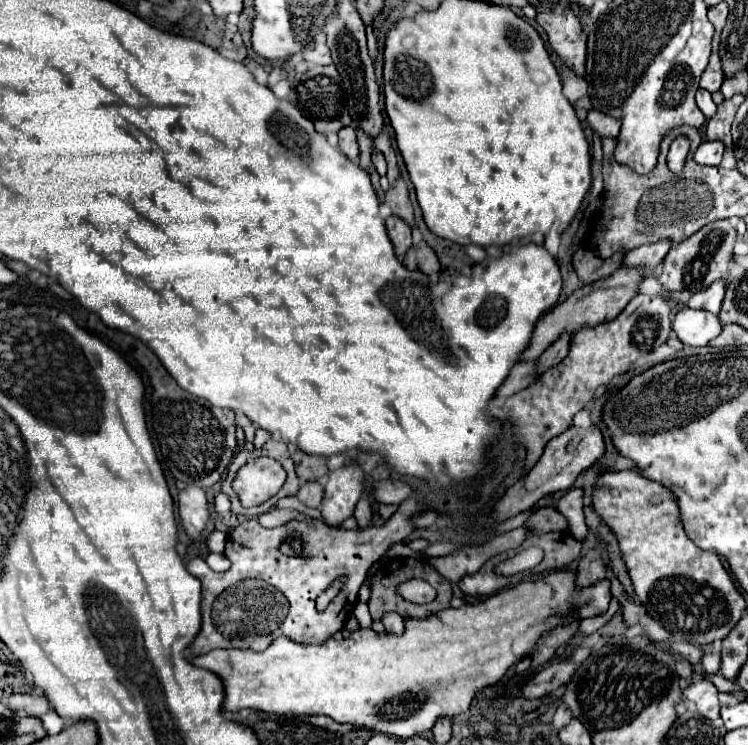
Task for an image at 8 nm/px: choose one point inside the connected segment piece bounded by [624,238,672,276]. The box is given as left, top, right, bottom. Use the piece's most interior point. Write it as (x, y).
(649, 256)

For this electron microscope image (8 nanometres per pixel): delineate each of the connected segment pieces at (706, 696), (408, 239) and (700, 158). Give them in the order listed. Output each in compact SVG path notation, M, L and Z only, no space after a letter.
M698 680L692 682L686 690L684 696L688 700L692 700L696 704L696 710L708 718L708 720L716 720L720 716L720 702L718 702L718 690L710 680Z
M388 216L386 218L386 230L388 230L388 236L394 244L394 250L396 250L396 256L402 258L404 252L412 246L412 228L398 216Z
M706 140L706 142L702 142L702 144L700 144L700 148L696 150L694 160L696 160L698 164L718 166L718 164L720 164L720 160L722 160L724 150L726 150L726 146L724 146L722 142L710 142L710 140Z

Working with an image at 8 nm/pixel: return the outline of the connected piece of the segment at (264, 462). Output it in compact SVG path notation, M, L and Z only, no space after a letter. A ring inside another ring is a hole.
M256 458L238 470L234 490L240 496L242 506L258 506L272 498L284 484L286 472L276 460Z

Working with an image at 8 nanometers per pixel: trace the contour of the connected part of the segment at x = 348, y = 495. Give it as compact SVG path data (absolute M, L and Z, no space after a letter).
M352 462L330 472L322 500L322 518L328 526L340 526L354 514L354 506L362 494L362 482L364 472Z

